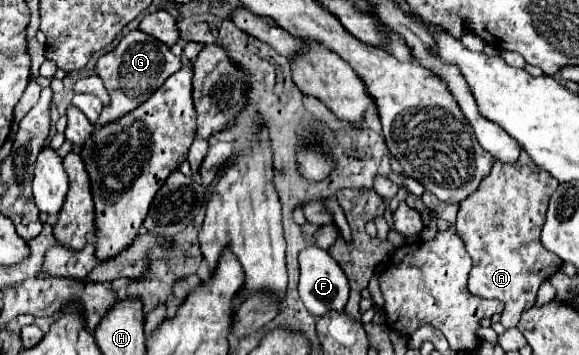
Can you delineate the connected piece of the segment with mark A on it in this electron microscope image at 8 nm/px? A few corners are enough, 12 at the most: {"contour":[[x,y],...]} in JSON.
{"contour":[[521,151],[459,203],[469,291],[503,327],[563,261],[541,245],[559,181]]}

